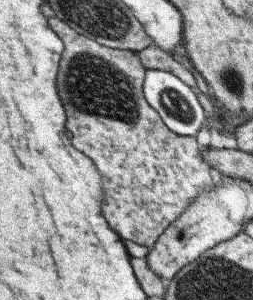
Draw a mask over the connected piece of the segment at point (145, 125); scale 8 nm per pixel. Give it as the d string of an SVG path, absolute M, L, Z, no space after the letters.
M49 17L49 27L53 27L52 30L57 31L61 39L65 39L65 55L61 55L61 75L57 75L57 87L61 87L61 103L65 103L65 115L69 115L73 147L77 147L77 151L85 151L85 155L89 155L89 159L97 163L97 171L105 175L105 189L109 189L105 193L113 197L111 201L117 201L117 205L109 203L109 213L105 213L109 215L109 227L113 227L113 231L117 231L121 239L129 239L149 248L168 229L169 224L184 213L185 206L189 206L189 202L196 199L200 191L213 187L209 165L201 159L195 137L169 132L160 115L155 113L145 99L143 85L146 69L139 60L138 52L105 47L76 32L64 20L56 17Z

